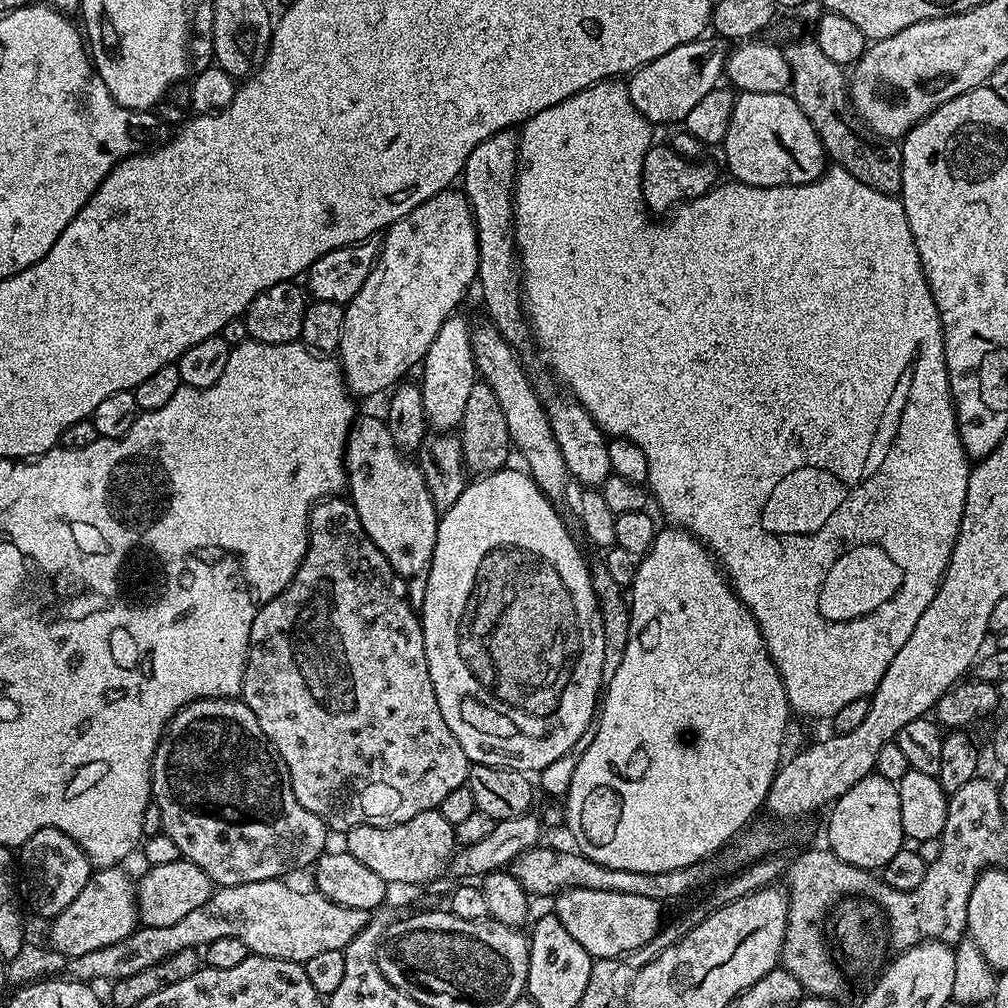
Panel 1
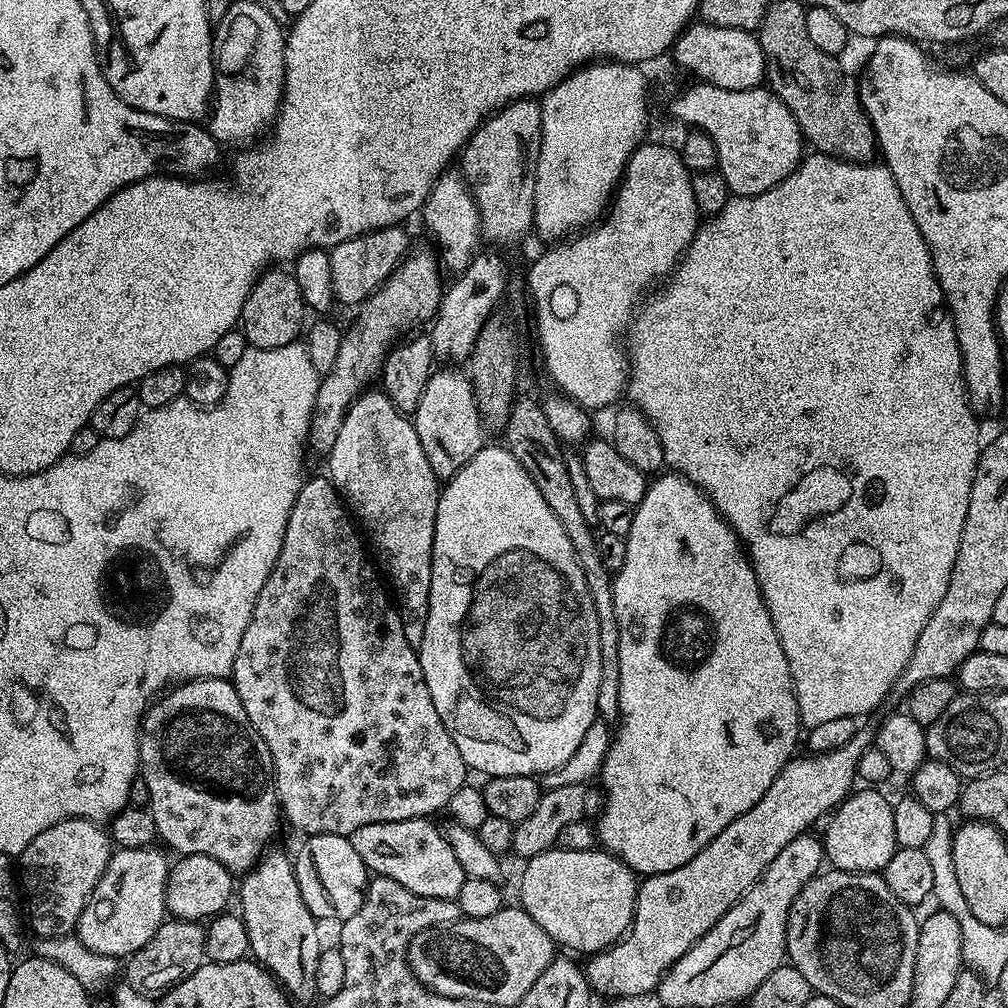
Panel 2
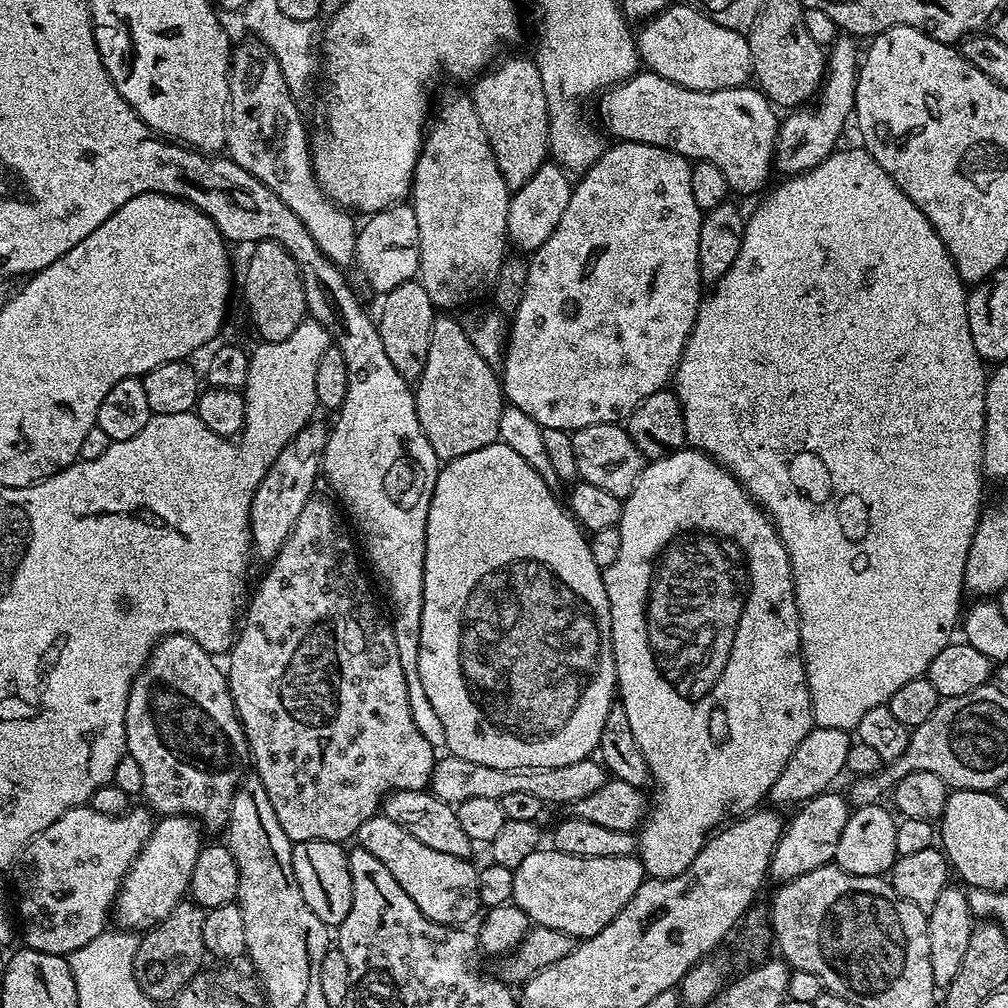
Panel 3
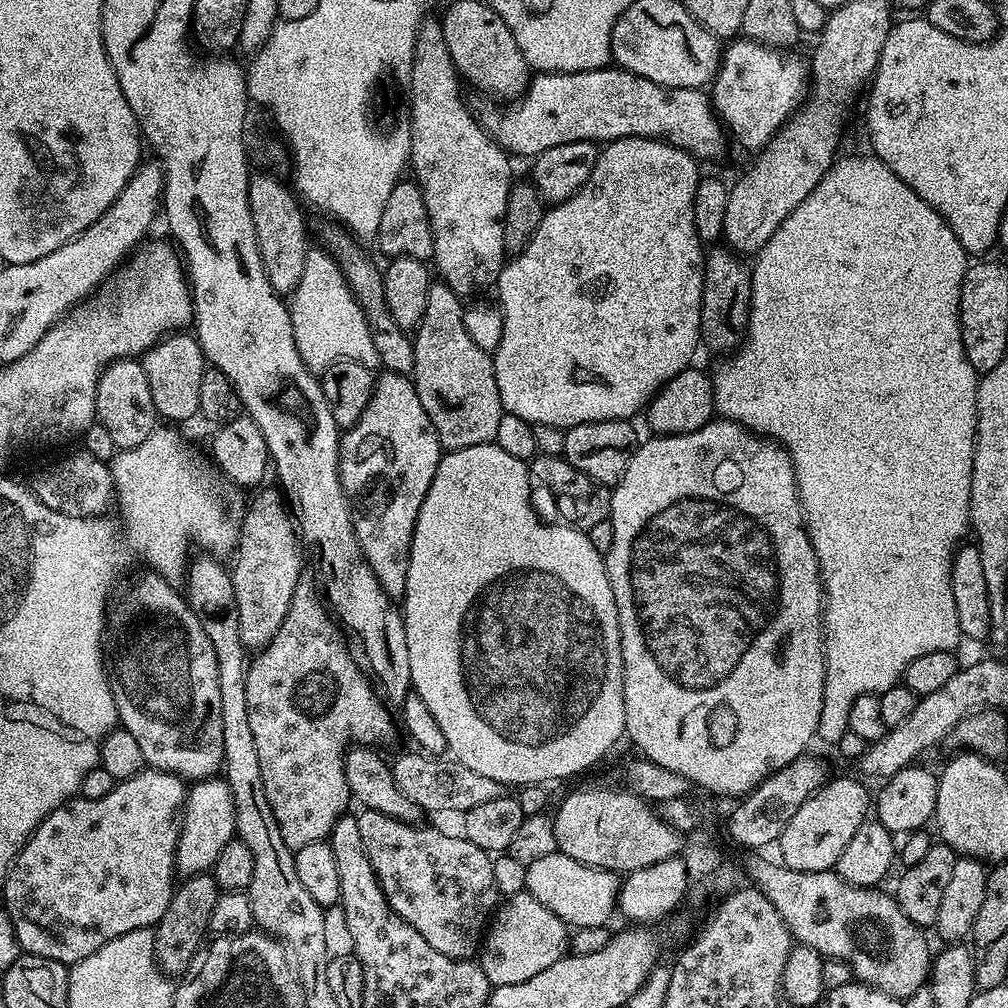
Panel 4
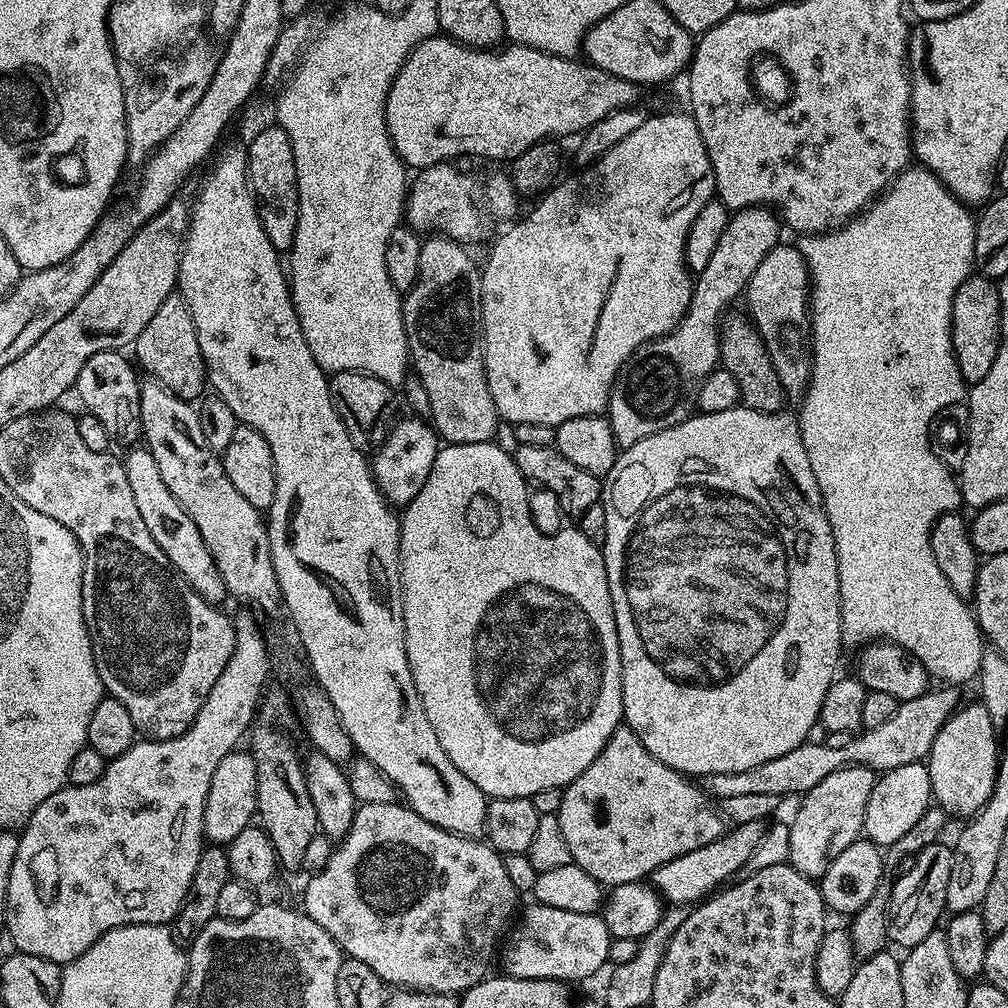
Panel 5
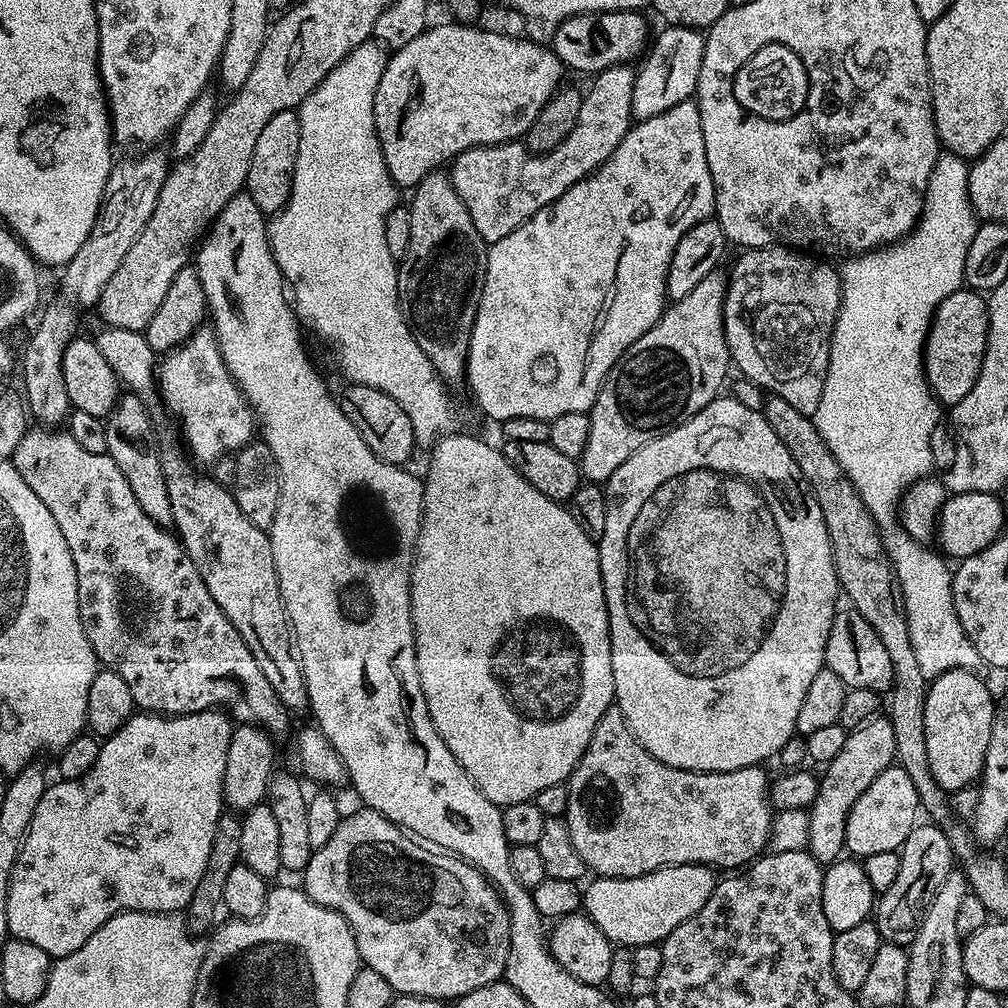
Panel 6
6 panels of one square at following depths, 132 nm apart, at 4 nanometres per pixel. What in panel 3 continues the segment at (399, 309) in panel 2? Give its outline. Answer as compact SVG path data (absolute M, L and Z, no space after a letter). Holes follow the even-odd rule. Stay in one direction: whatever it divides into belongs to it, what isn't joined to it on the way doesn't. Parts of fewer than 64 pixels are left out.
M309 422L286 442L286 446L282 446L282 454L274 458L254 494L250 506L250 530L255 559L271 562L280 553L290 530L294 530L294 522L298 522L298 514L302 514L302 506L313 499L315 492L312 491L316 488L316 479L319 481L322 476L324 447L328 441L326 428L316 423Z

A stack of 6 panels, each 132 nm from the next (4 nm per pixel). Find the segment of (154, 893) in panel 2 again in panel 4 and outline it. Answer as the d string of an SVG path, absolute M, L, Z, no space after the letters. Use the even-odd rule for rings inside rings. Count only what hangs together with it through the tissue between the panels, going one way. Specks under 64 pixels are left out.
M209 778L207 780L197 780L187 789L184 798L184 811L180 822L180 837L178 838L178 846L176 847L176 870L181 877L197 876L199 872L208 872L218 862L218 854L222 854L227 844L236 836L236 807L234 806L234 798L230 794L230 786L228 781L223 778Z

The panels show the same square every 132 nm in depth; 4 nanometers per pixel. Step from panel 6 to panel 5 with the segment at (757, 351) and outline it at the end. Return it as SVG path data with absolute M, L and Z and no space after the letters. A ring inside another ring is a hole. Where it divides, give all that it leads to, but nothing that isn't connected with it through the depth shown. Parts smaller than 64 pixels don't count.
M786 244L772 248L751 275L744 291L746 314L763 339L779 381L789 397L799 397L811 376L811 359L808 355L809 292L810 277L804 256L795 245Z

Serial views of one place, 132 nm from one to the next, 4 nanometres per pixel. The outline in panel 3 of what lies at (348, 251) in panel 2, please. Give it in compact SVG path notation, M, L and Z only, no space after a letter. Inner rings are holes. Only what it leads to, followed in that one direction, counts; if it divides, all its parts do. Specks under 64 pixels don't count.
M411 203L392 204L380 212L373 212L356 233L355 267L360 267L364 280L377 294L394 290L402 282L417 279L419 264L418 218L414 218Z

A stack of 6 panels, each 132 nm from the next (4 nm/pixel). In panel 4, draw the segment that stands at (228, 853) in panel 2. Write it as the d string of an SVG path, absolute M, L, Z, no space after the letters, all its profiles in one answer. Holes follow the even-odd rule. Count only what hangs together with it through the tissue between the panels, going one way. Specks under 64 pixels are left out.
M144 570L144 573L117 600L115 597L106 616L106 660L110 665L108 685L114 694L119 723L126 730L130 730L130 734L134 734L134 739L138 741L138 746L142 750L145 765L149 768L159 768L161 772L169 772L179 776L185 782L195 782L215 777L218 772L217 765L215 768L212 764L204 764L204 700L215 701L217 699L216 671L218 670L218 658L214 658L214 646L210 646L210 638L206 638L206 630L202 630L202 622L198 622L194 610L188 608L187 599L181 593L179 596L172 588L175 587L164 577L156 575L151 570Z

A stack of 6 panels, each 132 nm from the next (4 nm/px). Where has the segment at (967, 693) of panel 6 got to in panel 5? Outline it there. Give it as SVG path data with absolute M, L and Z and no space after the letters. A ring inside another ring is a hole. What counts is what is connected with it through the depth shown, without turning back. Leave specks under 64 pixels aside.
M966 704L957 707L952 717L938 730L938 736L934 738L932 749L926 757L932 799L952 818L968 818L979 812L990 798L996 781L997 729L984 704Z

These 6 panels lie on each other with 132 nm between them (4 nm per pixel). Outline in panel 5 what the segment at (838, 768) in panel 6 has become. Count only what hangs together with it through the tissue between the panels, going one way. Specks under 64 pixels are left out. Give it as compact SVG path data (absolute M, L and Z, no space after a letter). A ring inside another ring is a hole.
M851 764L849 768L834 770L828 777L822 778L818 786L803 793L799 801L800 809L788 824L790 848L787 863L794 865L804 876L824 876L830 862L834 862L834 858L838 858L846 846L861 839L866 802L870 802L870 790L874 790L877 779L877 773L872 769Z

